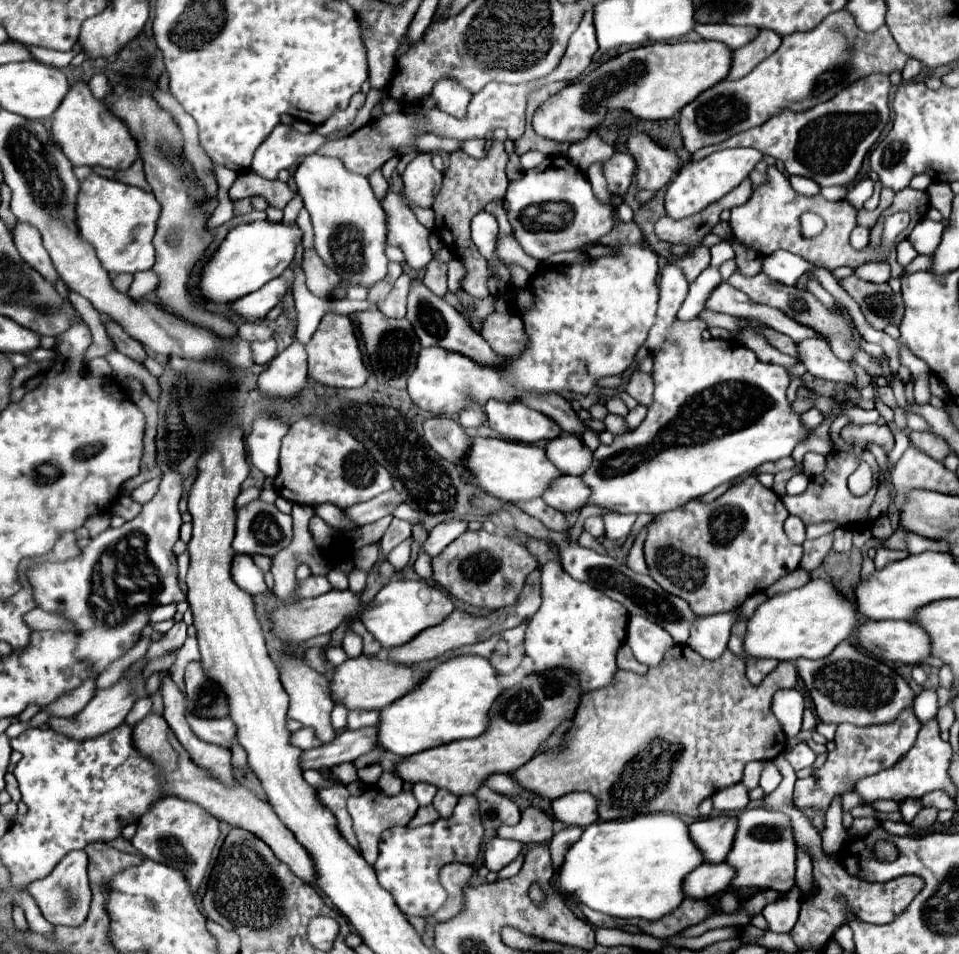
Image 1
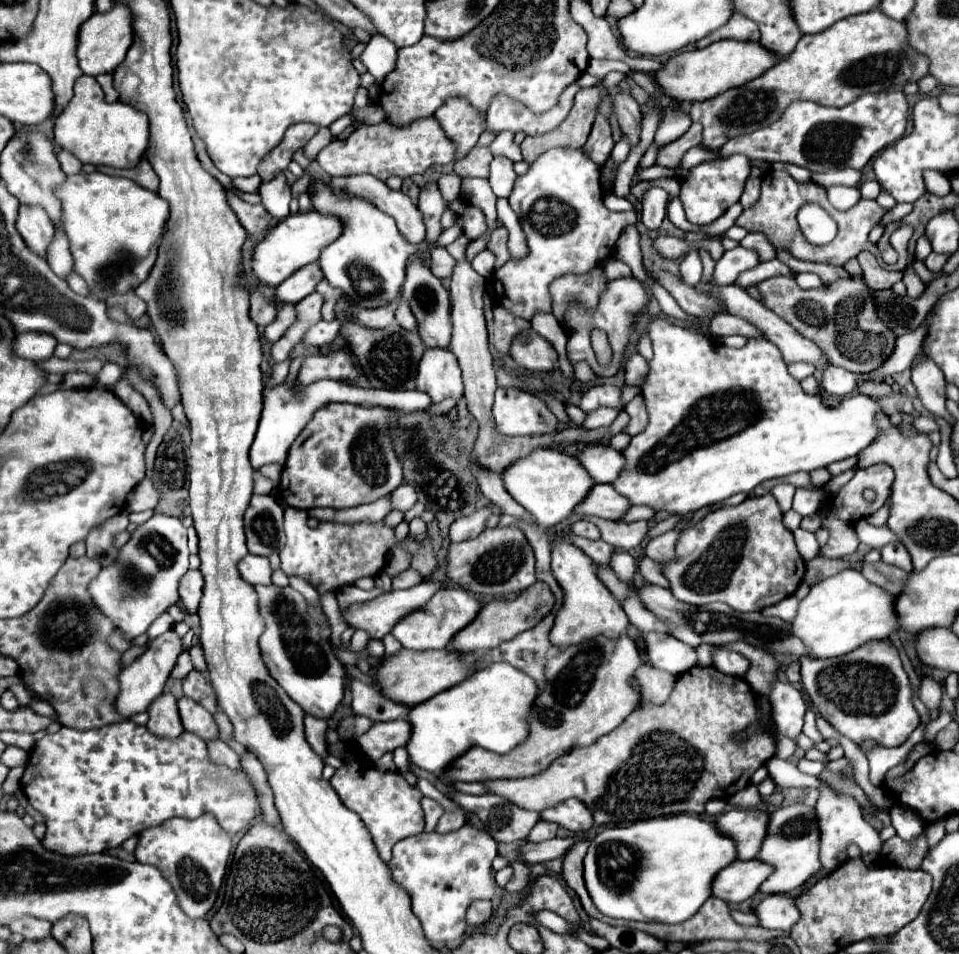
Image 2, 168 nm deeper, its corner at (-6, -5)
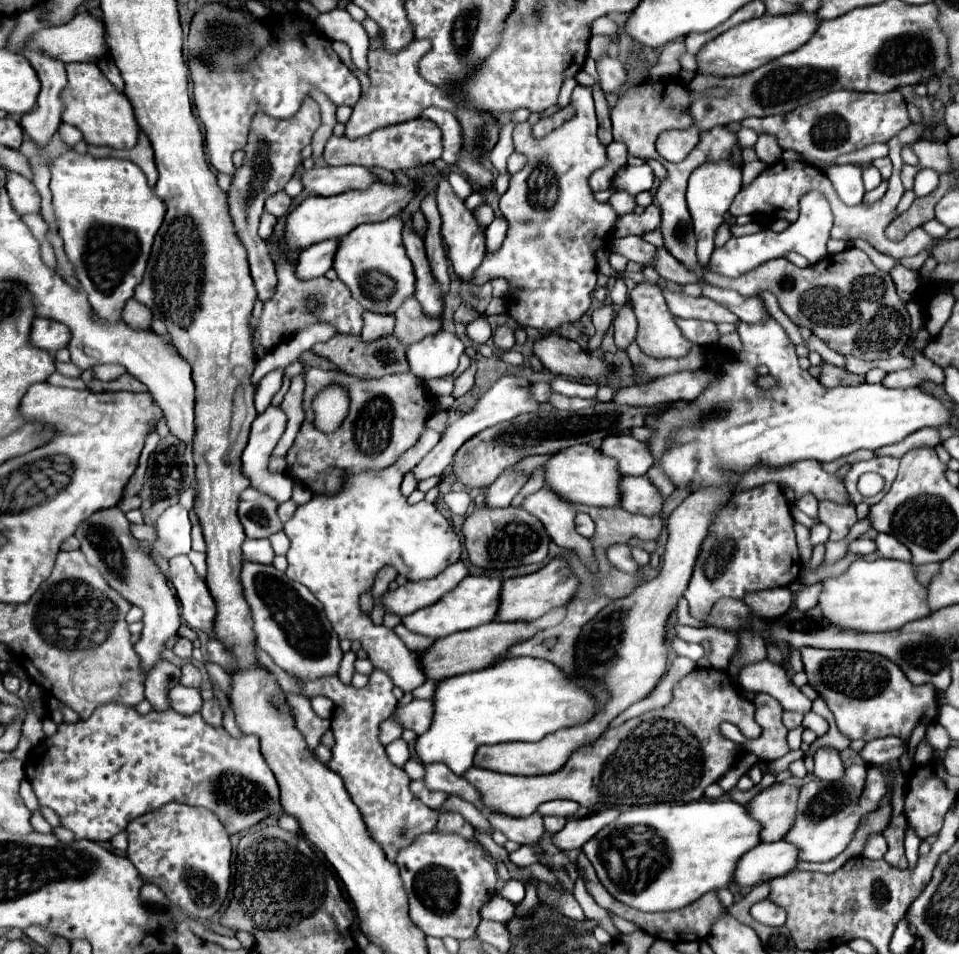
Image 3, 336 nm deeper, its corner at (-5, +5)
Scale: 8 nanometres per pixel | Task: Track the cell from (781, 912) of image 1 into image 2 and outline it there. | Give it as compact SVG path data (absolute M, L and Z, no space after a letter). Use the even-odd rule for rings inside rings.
M769 895L753 911L759 919L759 925L771 931L789 931L799 919L799 911L791 897Z

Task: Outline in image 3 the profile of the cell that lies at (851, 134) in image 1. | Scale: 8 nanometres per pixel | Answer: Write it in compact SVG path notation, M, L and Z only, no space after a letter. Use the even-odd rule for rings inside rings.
M832 91L808 105L796 107L790 113L770 115L770 117L748 117L740 127L752 129L758 135L772 135L782 149L792 149L800 153L808 163L812 161L834 161L840 155L862 149L864 145L876 141L890 141L896 133L908 127L908 107L902 93L858 93L858 91Z

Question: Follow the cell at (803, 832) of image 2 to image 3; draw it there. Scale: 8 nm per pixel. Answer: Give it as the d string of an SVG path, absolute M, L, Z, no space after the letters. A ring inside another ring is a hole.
M852 765L838 783L810 781L800 789L798 815L784 841L796 845L798 861L830 861L840 855L850 843L860 819L878 807L878 801L886 793L886 775L868 765Z

